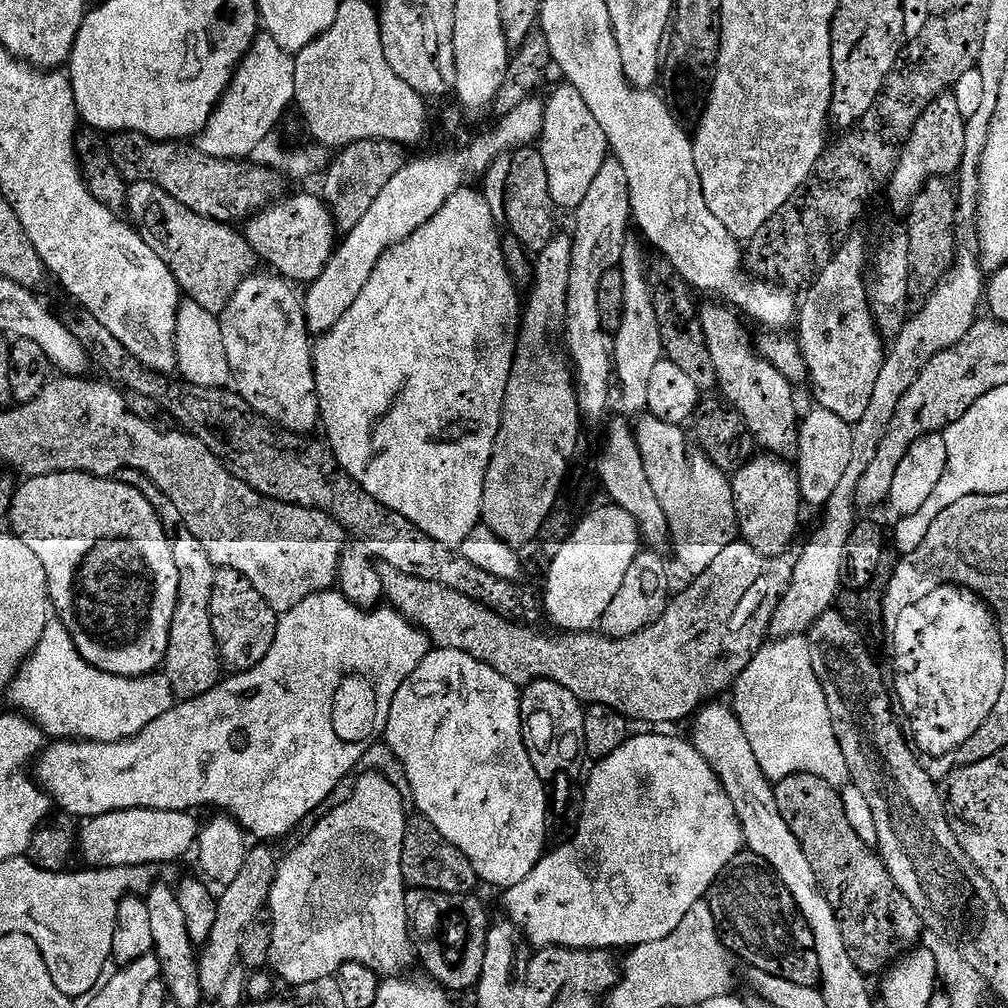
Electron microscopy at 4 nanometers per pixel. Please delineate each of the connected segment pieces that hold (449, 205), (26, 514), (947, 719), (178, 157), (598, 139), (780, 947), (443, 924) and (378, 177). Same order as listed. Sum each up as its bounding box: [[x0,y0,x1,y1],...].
[[312,152,522,550],[11,472,178,678],[890,586,1006,756],[106,132,282,226],[538,82,610,210],[706,868,820,985],[408,894,489,994],[322,140,405,234]]

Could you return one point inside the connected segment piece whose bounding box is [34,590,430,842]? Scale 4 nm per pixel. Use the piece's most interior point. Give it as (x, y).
(266, 747)

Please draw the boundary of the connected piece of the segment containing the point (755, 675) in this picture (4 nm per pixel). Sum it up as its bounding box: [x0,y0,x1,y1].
[730,637,849,790]

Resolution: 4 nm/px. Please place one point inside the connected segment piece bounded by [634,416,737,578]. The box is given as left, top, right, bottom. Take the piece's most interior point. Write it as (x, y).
(696, 499)

